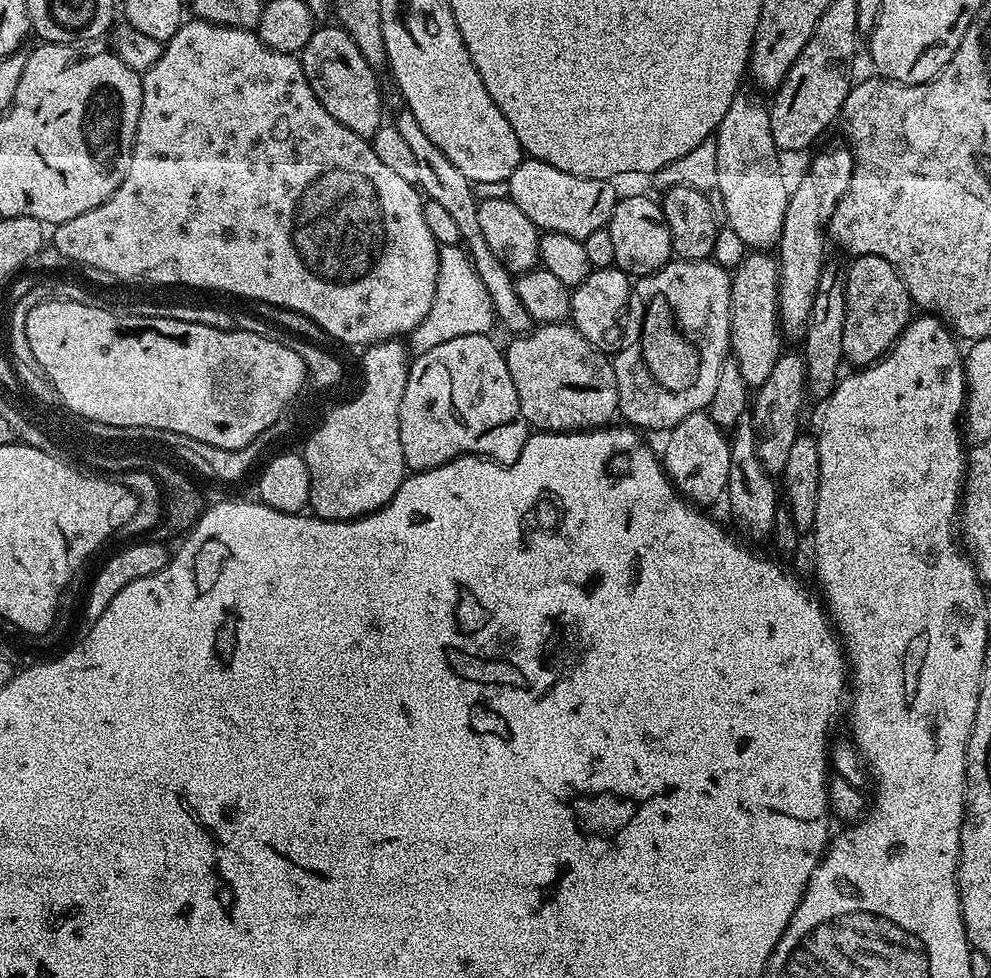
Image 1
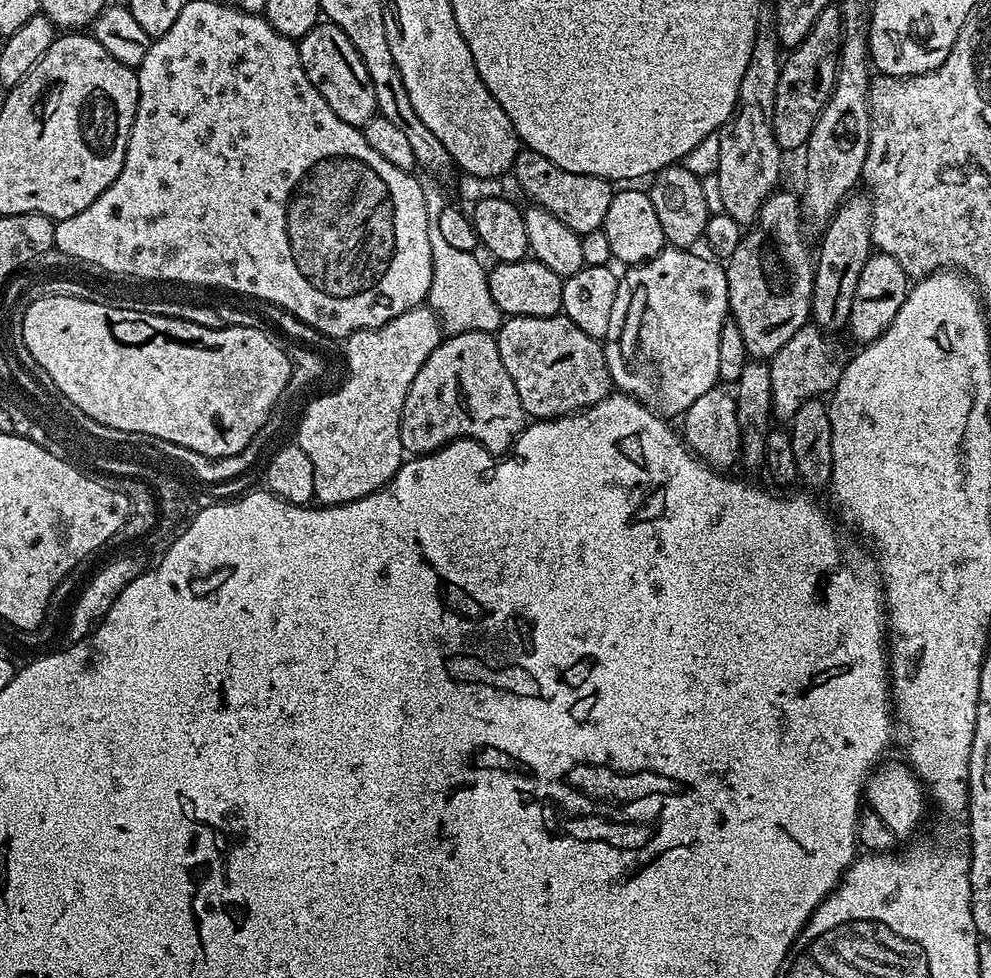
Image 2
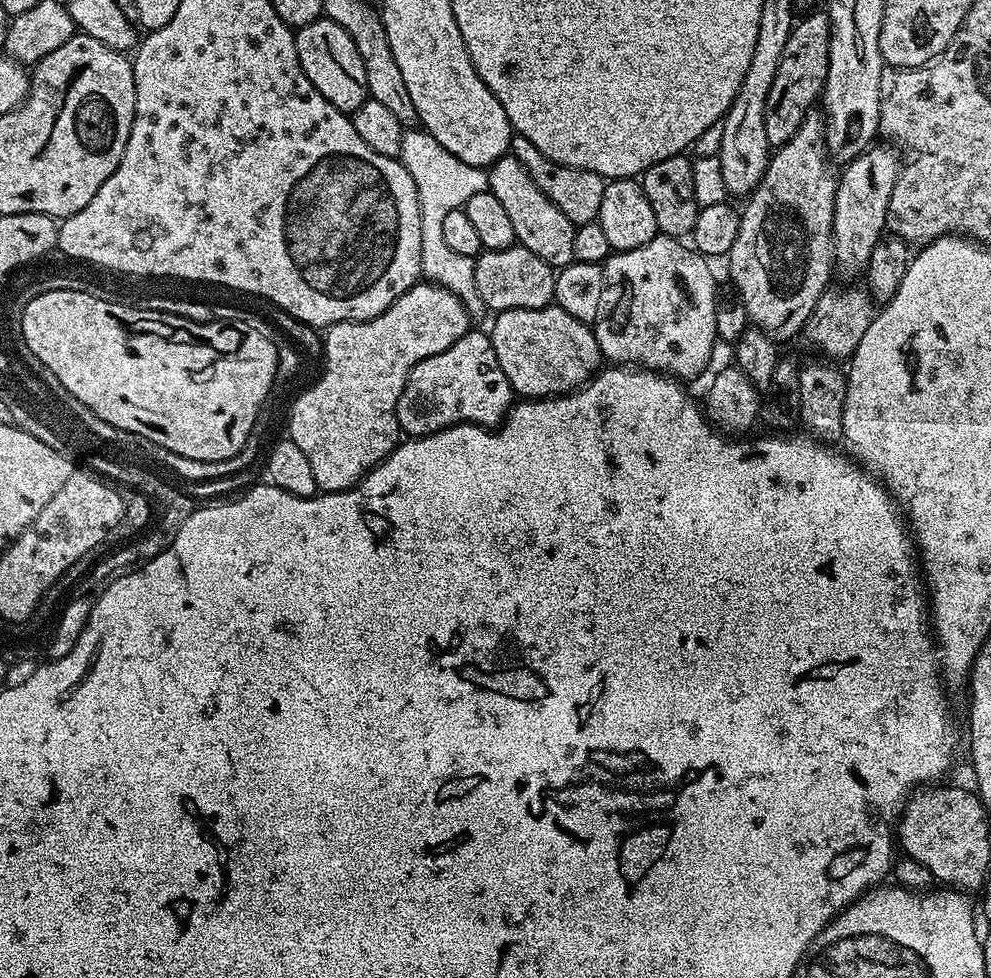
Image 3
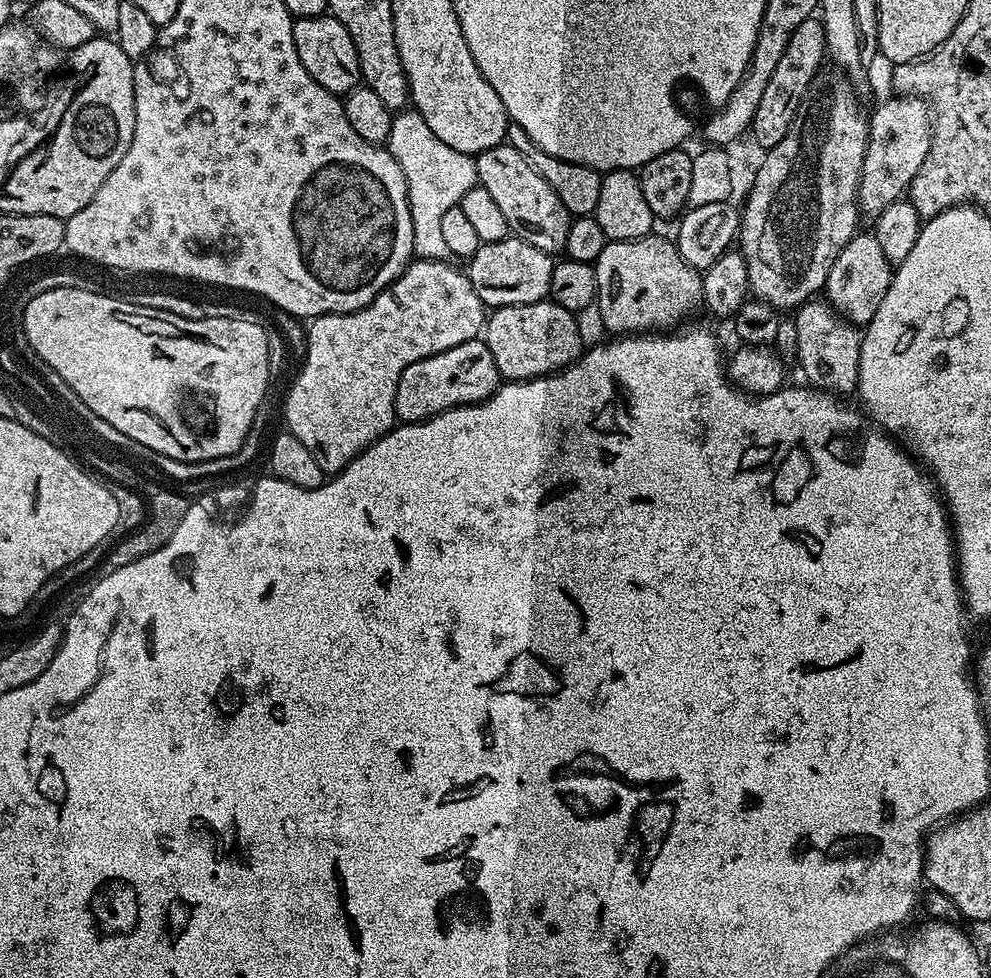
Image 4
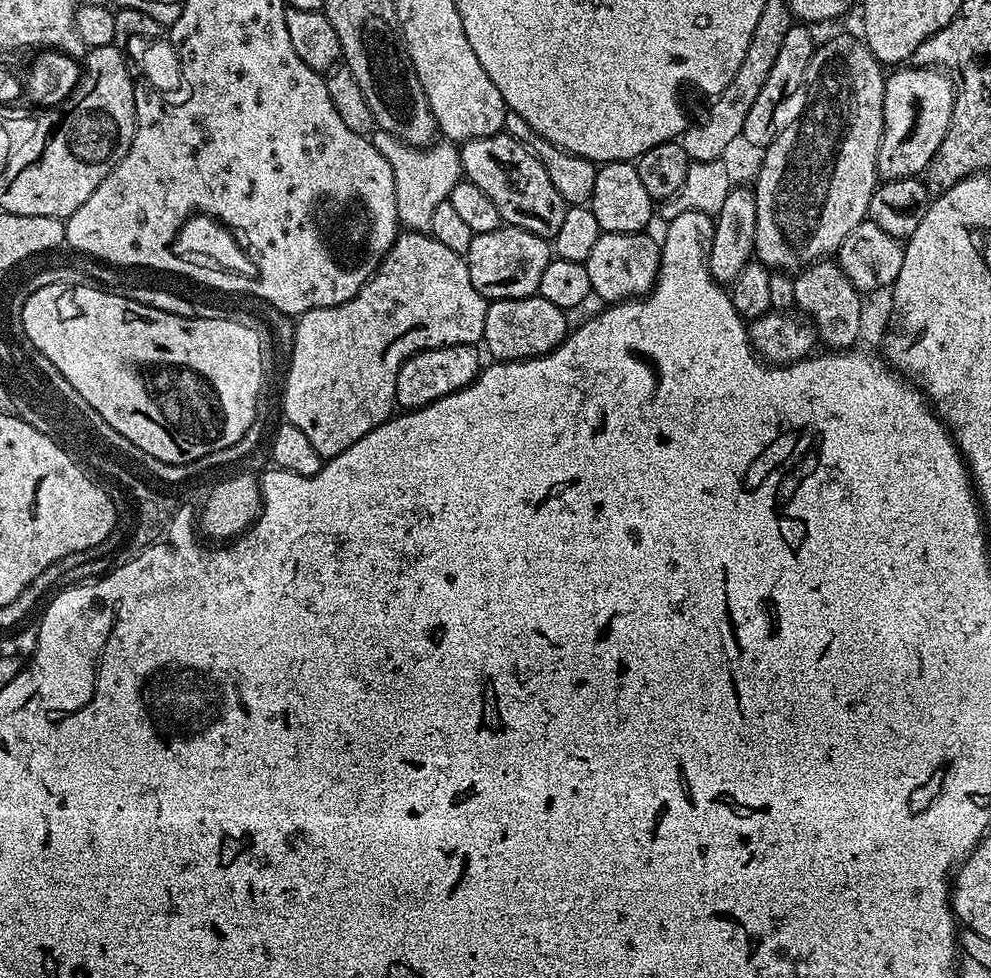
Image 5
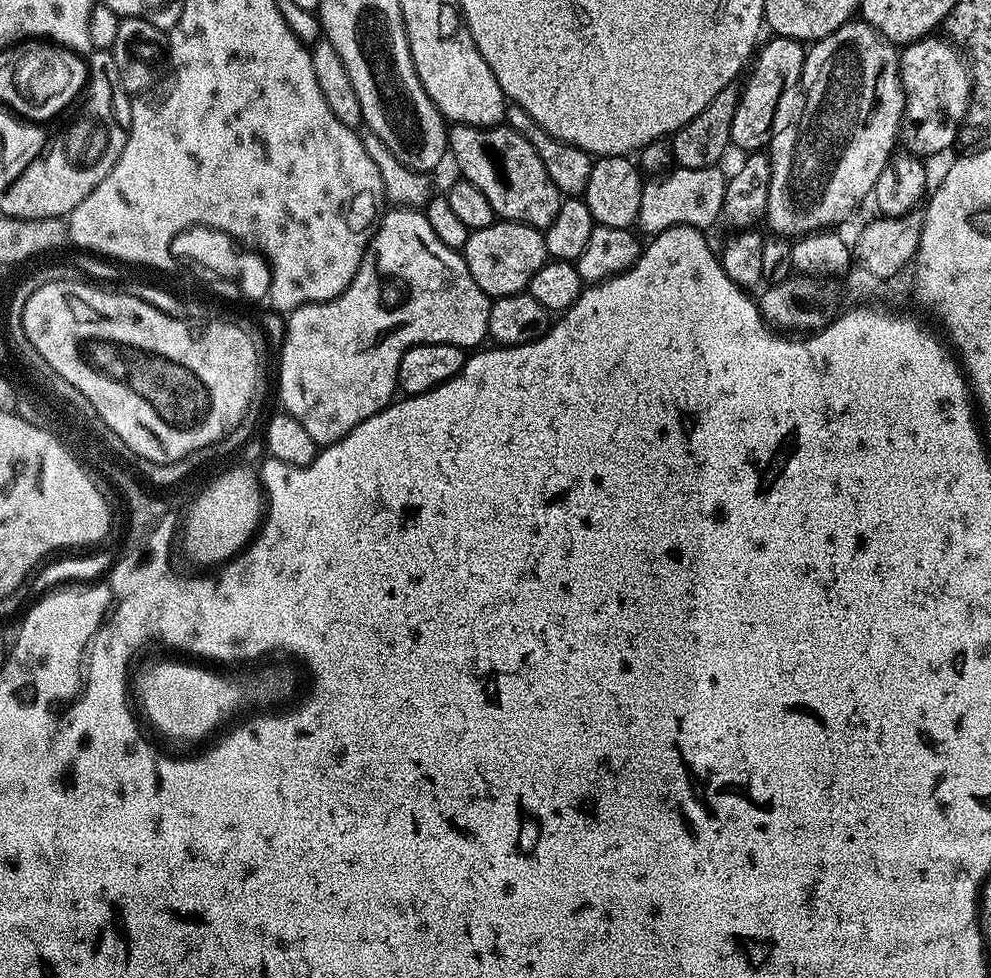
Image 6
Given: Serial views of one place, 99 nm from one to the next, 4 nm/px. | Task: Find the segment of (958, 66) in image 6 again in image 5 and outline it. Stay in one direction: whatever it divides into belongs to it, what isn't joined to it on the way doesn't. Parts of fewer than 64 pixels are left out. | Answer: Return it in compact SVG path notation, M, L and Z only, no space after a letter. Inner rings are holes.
M900 66L893 72L896 73L893 76L891 73L884 82L884 129L876 163L876 171L881 181L899 180L902 176L919 177L927 169L946 138L946 130L950 126L950 118L956 101L953 81L935 67Z

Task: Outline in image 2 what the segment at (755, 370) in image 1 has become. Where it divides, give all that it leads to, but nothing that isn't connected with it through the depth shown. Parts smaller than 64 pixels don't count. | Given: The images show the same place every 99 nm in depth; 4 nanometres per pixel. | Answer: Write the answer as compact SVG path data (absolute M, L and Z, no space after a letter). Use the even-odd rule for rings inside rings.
M777 190L766 198L754 223L741 235L738 246L731 249L732 256L726 263L728 273L728 311L738 330L742 330L742 342L746 342L749 357L767 361L778 353L794 334L809 323L812 315L812 287L814 286L814 252L804 241L806 221L802 215L802 200L792 192Z

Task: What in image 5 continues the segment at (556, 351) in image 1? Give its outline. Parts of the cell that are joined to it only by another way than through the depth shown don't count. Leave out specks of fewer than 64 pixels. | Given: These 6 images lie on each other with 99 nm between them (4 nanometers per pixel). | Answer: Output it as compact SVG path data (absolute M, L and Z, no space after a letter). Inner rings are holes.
M540 295L527 296L517 300L493 300L486 310L483 347L488 347L493 361L529 360L544 356L560 345L570 331L565 309L546 302Z

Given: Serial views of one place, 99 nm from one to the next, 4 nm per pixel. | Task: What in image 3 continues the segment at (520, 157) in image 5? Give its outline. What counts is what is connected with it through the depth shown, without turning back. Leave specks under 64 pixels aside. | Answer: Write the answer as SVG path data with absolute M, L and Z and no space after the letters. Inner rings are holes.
M509 154L498 158L498 162L494 162L492 167L487 169L487 174L488 191L494 194L494 198L498 198L498 202L502 202L506 214L510 214L510 222L514 225L516 244L530 250L530 254L538 254L538 258L542 258L542 262L546 262L553 270L565 268L567 264L573 263L574 234L577 225L572 224L570 218L566 218L566 214L562 214L562 210L558 210L558 206L554 206L554 202L550 202L550 198L546 198L546 194L542 194L542 190L538 190L538 185L534 183L534 178L530 178L526 166L522 166L522 162L518 162L516 156Z

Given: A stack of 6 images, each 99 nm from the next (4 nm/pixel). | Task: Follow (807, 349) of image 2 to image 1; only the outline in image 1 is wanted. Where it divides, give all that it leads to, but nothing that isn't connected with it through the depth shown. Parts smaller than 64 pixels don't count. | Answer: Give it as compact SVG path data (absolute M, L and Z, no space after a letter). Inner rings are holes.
M781 353L774 364L773 373L760 389L757 389L752 400L750 419L756 431L756 452L765 469L773 474L783 473L790 449L800 434L798 416L807 397L807 376L804 359L799 353Z

